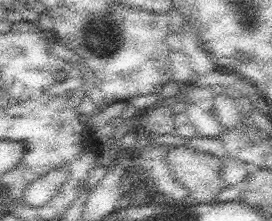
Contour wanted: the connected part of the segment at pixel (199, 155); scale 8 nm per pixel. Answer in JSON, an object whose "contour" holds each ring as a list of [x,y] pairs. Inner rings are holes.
{"contour":[[[188,144],[172,147],[165,157],[173,175],[189,188],[189,194],[195,200],[194,204],[215,202],[216,196],[226,187],[221,177],[224,161],[229,159],[226,155],[222,158],[212,156]]]}

